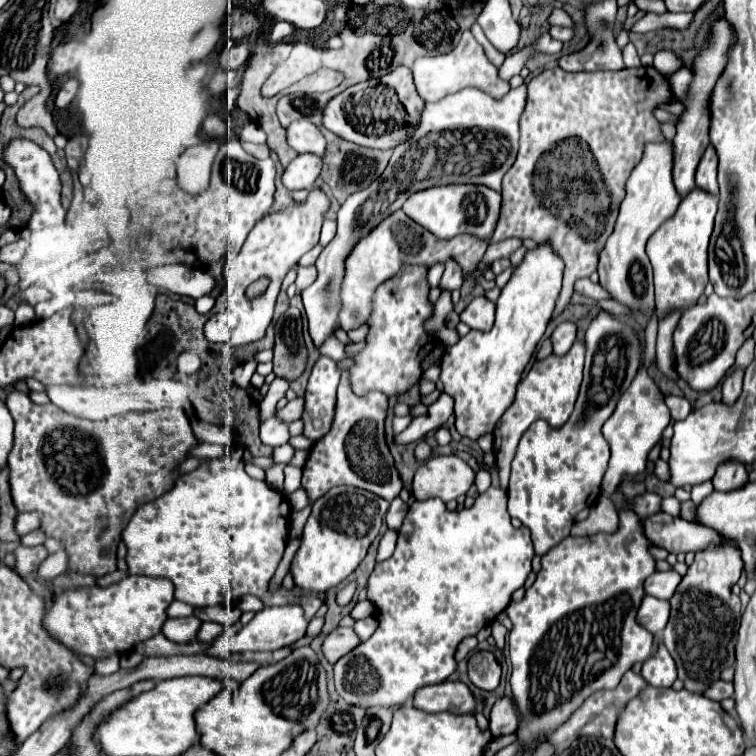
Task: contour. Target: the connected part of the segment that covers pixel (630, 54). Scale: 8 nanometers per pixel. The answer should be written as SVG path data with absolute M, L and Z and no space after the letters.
M628 43L626 49L624 49L624 63L626 63L628 69L630 67L640 67L640 57L638 57L638 53L636 53L632 43Z

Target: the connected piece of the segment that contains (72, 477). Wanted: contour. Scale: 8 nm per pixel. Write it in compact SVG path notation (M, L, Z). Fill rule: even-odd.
M12 391L6 399L6 407L14 419L14 447L10 451L10 457L8 457L8 469L10 469L10 477L8 477L8 483L10 483L10 495L12 495L12 503L14 507L22 513L22 511L38 511L42 513L42 531L46 533L46 537L54 537L54 539L60 539L62 541L62 547L68 555L68 569L66 573L82 573L82 575L94 575L94 577L102 577L106 573L112 573L116 571L116 545L120 543L120 533L124 531L128 519L132 517L132 513L148 503L148 501L154 501L158 499L160 495L164 495L166 491L170 491L176 483L176 479L180 477L178 473L178 465L188 457L190 449L194 445L198 445L200 441L194 437L192 433L192 427L190 427L190 421L186 417L184 411L174 411L174 409L162 409L162 411L150 411L150 413L124 413L124 415L116 415L116 419L108 419L108 423L104 421L88 421L88 419L76 419L74 415L66 415L64 411L60 411L54 403L48 403L48 405L36 405L30 401L30 397L26 393L20 393L20 391ZM100 519L106 521L106 527L100 527Z

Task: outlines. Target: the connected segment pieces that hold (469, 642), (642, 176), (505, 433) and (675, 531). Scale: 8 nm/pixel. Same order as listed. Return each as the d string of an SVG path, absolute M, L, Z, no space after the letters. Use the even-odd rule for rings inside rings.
M476 636L465 638L457 647L455 659L457 662L463 660L472 650L476 649L478 640Z
M670 141L644 143L642 159L626 179L624 187L626 195L620 203L614 231L600 253L600 265L598 265L600 285L608 289L618 303L628 305L632 311L642 311L648 319L654 311L654 285L652 285L652 265L646 255L646 241L660 227L660 223L664 223L664 219L674 215L682 199L672 181L672 165L674 165L672 159L674 153ZM634 275L638 275L640 279L634 281ZM636 287L642 287L642 291L638 293Z
M574 343L572 349L562 355L550 355L548 359L544 359L544 363L534 363L532 369L528 371L528 375L518 383L516 389L516 399L514 403L508 407L508 411L502 415L498 427L496 427L496 437L494 437L494 455L496 455L496 463L500 469L500 487L506 489L508 487L508 479L510 479L510 463L516 455L516 447L520 437L524 435L524 431L538 419L544 419L550 427L562 427L576 403L578 397L578 389L582 383L582 367L584 367L584 343Z
M656 513L642 519L642 527L650 543L674 555L702 551L702 547L708 547L710 543L726 543L726 539L722 539L710 527L672 517L668 513Z

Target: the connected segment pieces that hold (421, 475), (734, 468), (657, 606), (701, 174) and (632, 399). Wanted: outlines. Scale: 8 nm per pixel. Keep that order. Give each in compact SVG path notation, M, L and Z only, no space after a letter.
M438 455L430 457L414 475L412 495L414 499L430 499L438 497L444 503L464 495L472 483L476 473L456 455Z
M734 459L720 463L718 469L716 469L716 475L712 477L714 489L718 489L718 491L738 489L738 487L746 485L746 481L748 481L746 467L740 461L734 461Z
M644 595L636 621L638 621L638 625L642 625L644 629L648 629L650 633L656 635L656 633L662 633L662 629L666 627L668 615L670 615L668 601L656 599L652 595Z
M712 145L706 147L698 169L696 169L696 187L718 195L718 183L716 183L716 169L718 169L718 157Z
M640 367L628 391L620 397L616 411L610 415L610 419L602 427L602 433L606 441L610 443L610 451L612 451L608 471L602 479L604 495L612 495L612 491L618 487L624 475L636 475L646 469L648 453L656 443L660 443L668 423L670 423L670 411L664 403L664 395L660 387L656 385L656 381L646 373L646 367Z

